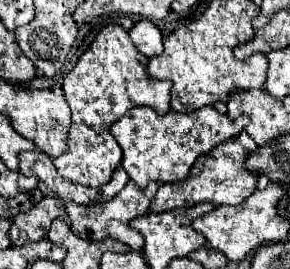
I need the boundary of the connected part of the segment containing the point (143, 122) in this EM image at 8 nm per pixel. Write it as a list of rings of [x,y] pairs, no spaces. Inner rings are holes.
[[[140,106],[126,112],[110,128],[112,136],[124,152],[122,168],[140,188],[146,188],[150,180],[156,180],[160,184],[184,180],[200,154],[206,154],[216,144],[238,136],[242,130],[244,128],[242,124],[238,124],[238,120],[230,120],[228,116],[216,112],[212,106],[204,106],[190,114],[168,112],[166,116],[158,116],[152,108]]]

